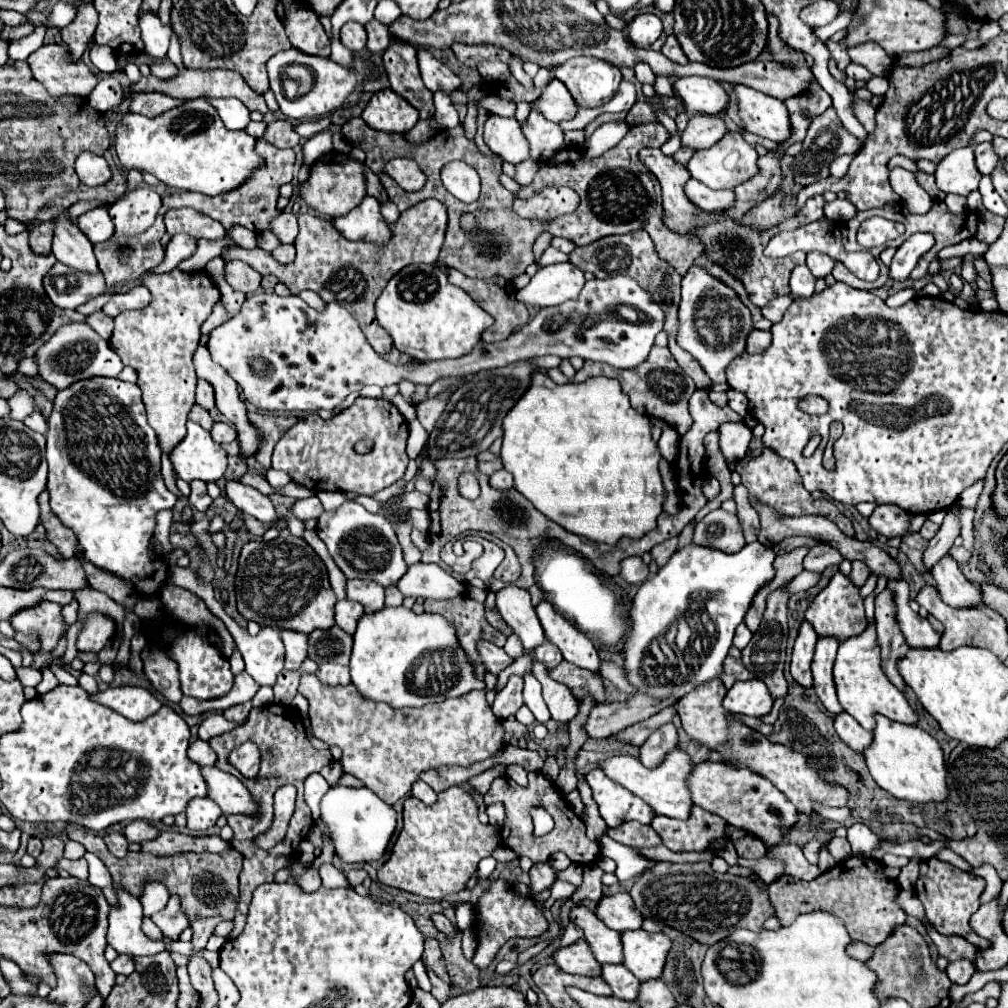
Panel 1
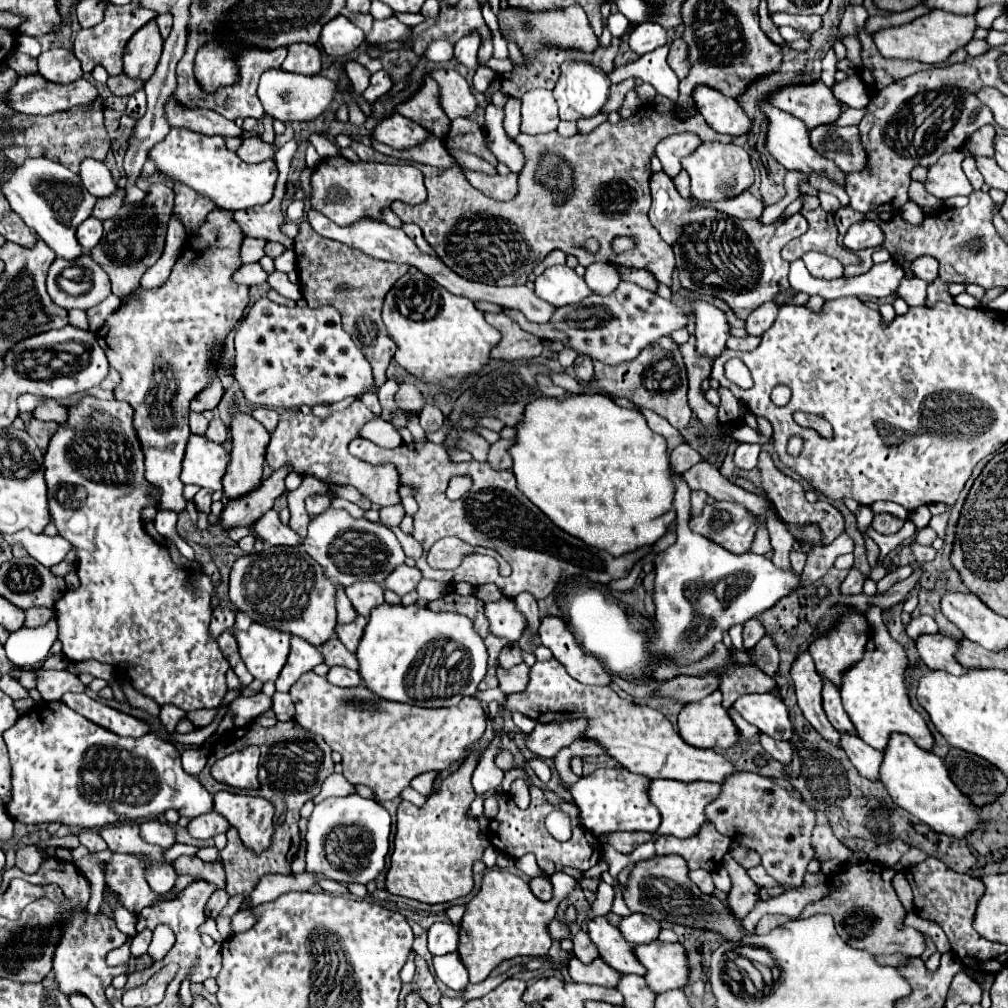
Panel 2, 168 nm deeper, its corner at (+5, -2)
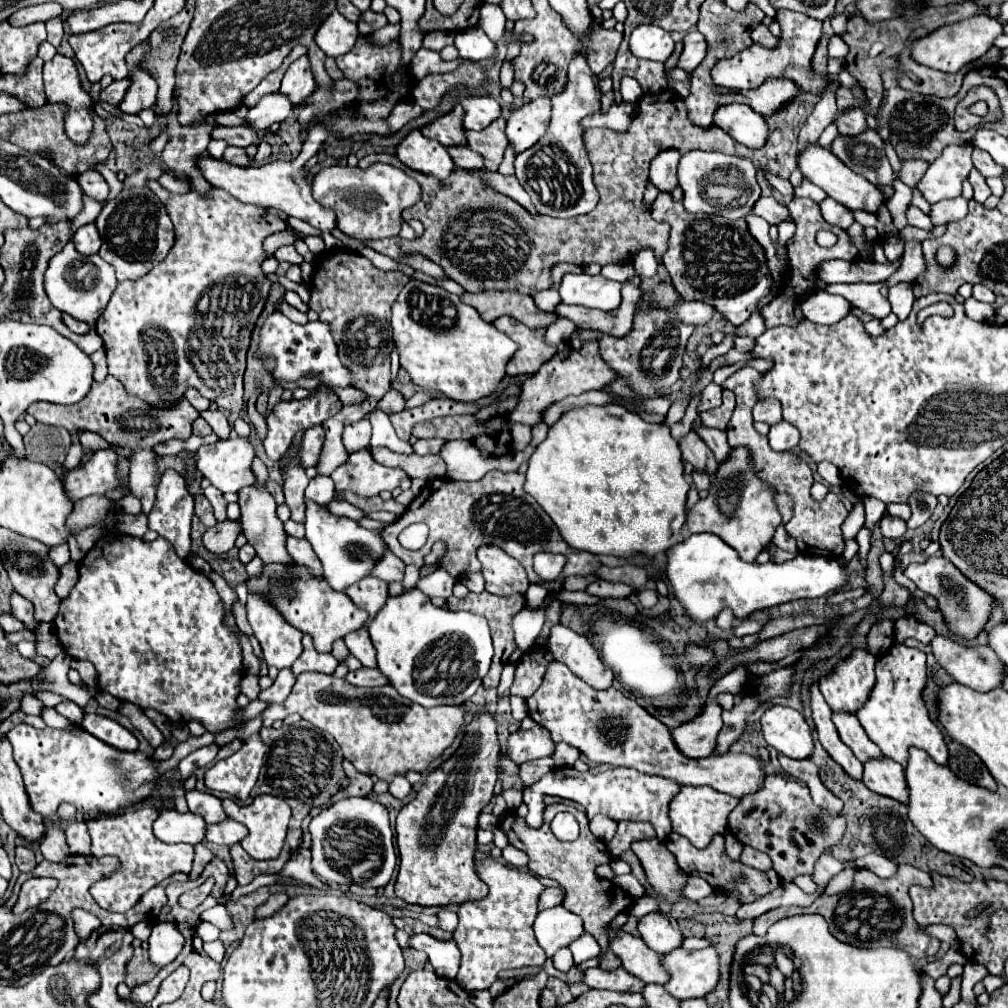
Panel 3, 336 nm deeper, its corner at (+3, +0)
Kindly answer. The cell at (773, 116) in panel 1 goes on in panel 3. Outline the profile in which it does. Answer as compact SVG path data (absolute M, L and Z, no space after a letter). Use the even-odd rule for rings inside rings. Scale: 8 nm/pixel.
M819 145L809 147L809 151L805 151L803 155L799 155L797 165L799 165L799 169L803 171L803 175L805 175L811 183L819 185L831 199L839 201L841 205L849 207L851 211L863 209L863 211L869 211L869 213L877 215L879 207L885 205L885 201L887 201L887 197L879 191L879 187L875 187L873 183L869 183L869 181L863 179L861 175L851 173L851 169L849 169L845 163L841 163L829 149L823 149L823 147L819 147Z

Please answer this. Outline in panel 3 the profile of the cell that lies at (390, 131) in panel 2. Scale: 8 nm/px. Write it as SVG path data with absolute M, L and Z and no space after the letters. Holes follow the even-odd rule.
M411 131L397 147L397 159L413 171L435 177L437 181L445 181L455 169L453 159L447 149L439 147L439 143L423 137L419 131Z

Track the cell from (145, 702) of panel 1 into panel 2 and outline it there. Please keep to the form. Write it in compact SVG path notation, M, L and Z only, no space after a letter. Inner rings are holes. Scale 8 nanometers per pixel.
M65 693L65 697L61 699L65 705L69 705L71 709L75 709L77 713L81 713L83 717L87 717L89 721L119 733L123 737L141 737L149 731L149 723L143 719L135 719L123 711L117 711L105 703L101 703L99 699L91 699L87 693Z

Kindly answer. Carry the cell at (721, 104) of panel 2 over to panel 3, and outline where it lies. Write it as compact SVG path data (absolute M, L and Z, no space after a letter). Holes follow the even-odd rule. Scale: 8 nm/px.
M731 103L715 113L715 123L727 131L737 143L751 149L761 149L767 143L767 121L741 103Z

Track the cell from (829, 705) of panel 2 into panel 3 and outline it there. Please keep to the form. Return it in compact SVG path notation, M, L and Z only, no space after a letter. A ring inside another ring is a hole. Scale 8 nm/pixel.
M833 713L833 723L837 727L837 733L839 733L841 741L853 751L853 755L861 763L867 763L869 759L883 759L881 749L867 737L865 729L861 727L861 723L855 715Z

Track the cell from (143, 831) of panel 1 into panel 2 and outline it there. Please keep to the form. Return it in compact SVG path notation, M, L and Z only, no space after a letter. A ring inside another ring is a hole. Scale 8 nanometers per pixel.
M143 821L139 823L139 831L141 831L141 839L153 845L159 845L163 849L167 849L167 845L175 843L175 831L171 825L163 823L163 821Z

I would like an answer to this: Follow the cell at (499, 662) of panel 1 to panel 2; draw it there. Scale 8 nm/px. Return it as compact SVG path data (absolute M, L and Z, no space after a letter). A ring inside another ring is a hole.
M525 663L513 667L513 669L503 669L497 665L497 679L499 679L499 689L503 693L517 693L525 689L527 679L529 679L529 667Z

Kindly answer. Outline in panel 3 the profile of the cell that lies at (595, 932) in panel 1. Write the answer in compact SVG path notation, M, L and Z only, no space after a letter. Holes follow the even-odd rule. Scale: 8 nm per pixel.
M607 927L609 939L611 939L611 951L623 961L623 967L643 979L645 983L659 983L665 985L669 981L669 973L663 967L663 957L655 951L651 951L641 937L633 937L625 931L613 931L611 927Z

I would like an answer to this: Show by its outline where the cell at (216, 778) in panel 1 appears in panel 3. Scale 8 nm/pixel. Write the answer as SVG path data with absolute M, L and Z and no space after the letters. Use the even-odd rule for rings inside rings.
M259 795L259 797L255 797L255 801L251 805L245 805L245 807L239 807L233 799L225 799L223 809L229 819L239 821L249 829L249 835L243 839L241 847L253 859L277 859L279 857L285 837L287 837L289 819L291 819L291 807L283 799L279 799L275 795Z

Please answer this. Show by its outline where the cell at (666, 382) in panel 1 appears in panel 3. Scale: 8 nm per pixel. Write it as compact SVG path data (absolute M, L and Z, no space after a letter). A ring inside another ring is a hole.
M657 283L651 291L643 293L643 303L639 305L633 331L627 339L615 339L609 335L601 335L599 339L603 359L643 397L657 397L661 391L673 387L679 377L685 345L695 329L671 313L671 307L679 305L679 301L681 295L671 283Z

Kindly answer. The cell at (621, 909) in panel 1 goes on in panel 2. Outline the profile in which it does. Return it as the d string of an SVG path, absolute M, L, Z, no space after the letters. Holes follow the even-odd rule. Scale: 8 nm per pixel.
M631 913L627 917L621 917L617 929L621 931L621 935L629 943L639 945L639 943L655 941L657 935L659 935L659 931L661 931L661 925L659 925L659 921L653 921L649 915Z

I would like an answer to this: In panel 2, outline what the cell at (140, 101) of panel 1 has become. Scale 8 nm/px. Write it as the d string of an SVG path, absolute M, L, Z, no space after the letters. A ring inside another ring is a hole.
M175 97L167 99L165 117L171 127L189 127L205 135L223 135L223 137L243 135L243 131L235 125L235 121L229 121L219 113L213 113L211 109L185 107Z

